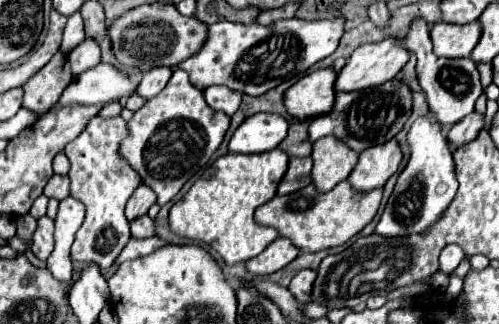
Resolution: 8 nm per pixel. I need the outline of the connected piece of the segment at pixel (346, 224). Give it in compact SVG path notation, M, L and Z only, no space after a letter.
M345 180L329 192L317 192L313 184L293 192L291 196L275 196L255 212L255 220L263 226L277 228L281 236L289 238L303 252L319 252L335 246L343 246L355 234L359 234L377 214L383 188L371 192L355 192Z

